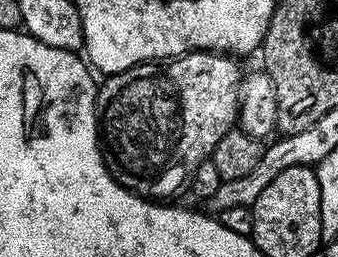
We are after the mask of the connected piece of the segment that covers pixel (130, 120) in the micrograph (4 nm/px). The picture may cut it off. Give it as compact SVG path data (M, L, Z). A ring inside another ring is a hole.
M196 51L185 53L182 57L164 60L162 63L144 63L135 65L131 69L126 69L120 73L113 73L102 78L95 94L95 111L97 114L97 124L99 126L99 136L101 138L101 148L103 150L103 162L107 165L108 171L113 175L117 183L121 183L130 193L136 193L139 197L148 199L167 199L170 193L175 193L179 188L188 184L192 171L208 160L215 150L215 144L223 138L226 133L236 124L239 107L239 83L243 80L244 70L239 70L239 65L234 56L226 53L212 53L210 51Z

